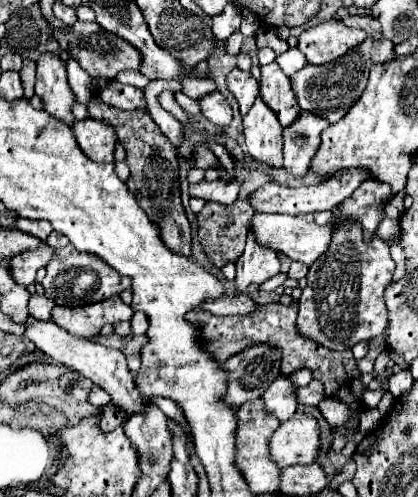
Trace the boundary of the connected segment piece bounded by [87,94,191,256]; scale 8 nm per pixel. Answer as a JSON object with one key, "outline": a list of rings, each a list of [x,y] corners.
{"outline":[[[95,94],[89,102],[89,116],[95,120],[107,122],[115,134],[117,140],[123,144],[127,152],[127,164],[131,168],[131,176],[127,180],[127,188],[135,194],[137,204],[143,208],[143,212],[149,216],[153,224],[159,226],[159,234],[163,244],[179,254],[179,256],[191,256],[191,224],[185,216],[185,210],[181,206],[181,192],[179,192],[179,160],[175,154],[175,146],[165,138],[165,134],[159,130],[159,126],[153,122],[147,110],[143,112],[119,112],[117,108],[107,108]]]}

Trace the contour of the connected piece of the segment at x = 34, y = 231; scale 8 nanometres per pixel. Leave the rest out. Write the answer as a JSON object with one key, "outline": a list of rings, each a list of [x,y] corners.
{"outline":[[[17,220],[15,222],[15,228],[25,232],[25,234],[31,234],[31,236],[37,236],[39,240],[47,240],[47,236],[51,234],[51,224],[47,224],[45,220]]]}

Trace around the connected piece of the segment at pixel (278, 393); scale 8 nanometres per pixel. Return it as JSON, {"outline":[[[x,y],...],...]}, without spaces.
{"outline":[[[279,376],[261,396],[263,400],[263,408],[267,414],[271,414],[273,418],[277,418],[279,422],[289,420],[295,410],[295,386],[287,380],[287,376]]]}

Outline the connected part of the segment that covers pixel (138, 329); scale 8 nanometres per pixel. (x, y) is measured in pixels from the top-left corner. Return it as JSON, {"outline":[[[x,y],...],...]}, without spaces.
{"outline":[[[135,312],[135,316],[133,316],[133,320],[131,320],[131,334],[145,334],[147,332],[147,328],[149,328],[149,320],[147,320],[147,316],[143,314],[143,312]]]}

